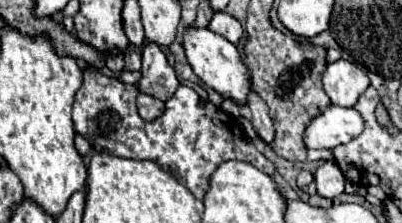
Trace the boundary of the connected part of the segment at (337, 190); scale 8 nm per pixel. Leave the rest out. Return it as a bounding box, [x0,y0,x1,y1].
[314,161,346,199]

